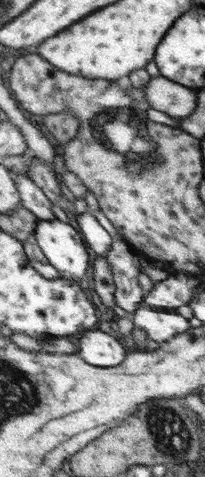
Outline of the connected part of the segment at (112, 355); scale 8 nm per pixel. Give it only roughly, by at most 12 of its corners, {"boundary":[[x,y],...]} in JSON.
{"boundary":[[108,333],[77,337],[79,355],[96,367],[115,368],[125,346]]}

